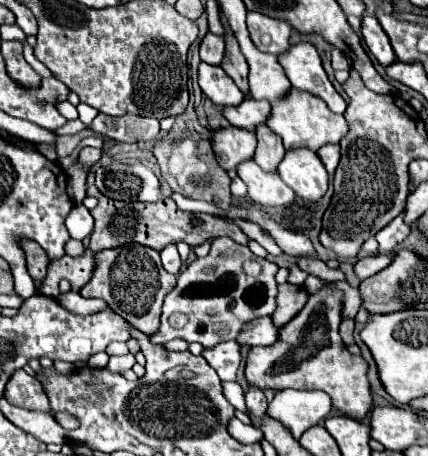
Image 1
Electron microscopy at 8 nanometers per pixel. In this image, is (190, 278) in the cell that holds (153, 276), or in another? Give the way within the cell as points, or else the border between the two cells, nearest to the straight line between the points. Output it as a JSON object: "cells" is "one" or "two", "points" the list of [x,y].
{"cells":"two","points":[[150,336],[154,335],[155,331],[159,328],[165,297],[175,288],[177,276]]}

